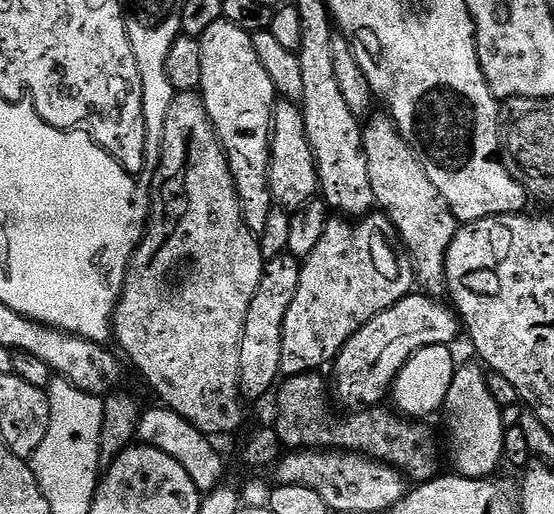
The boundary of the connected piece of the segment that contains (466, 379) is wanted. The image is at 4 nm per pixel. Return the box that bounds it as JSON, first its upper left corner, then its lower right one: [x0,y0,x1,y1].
[442,362,506,478]

